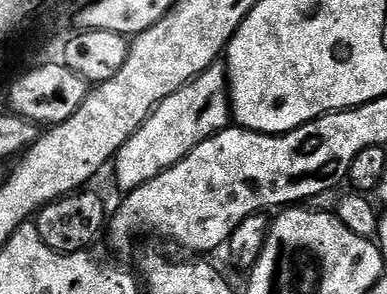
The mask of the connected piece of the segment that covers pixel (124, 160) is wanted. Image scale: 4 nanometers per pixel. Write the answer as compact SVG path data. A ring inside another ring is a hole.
M213 65L205 69L198 77L194 77L182 89L170 93L157 105L152 116L122 145L114 160L116 167L116 183L121 192L127 193L146 185L146 181L154 181L166 169L178 165L202 141L214 137L233 118L228 72L223 66Z

